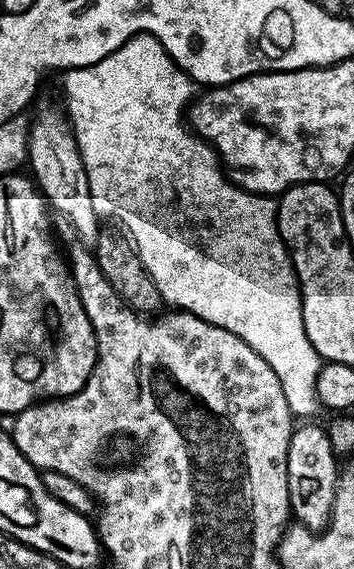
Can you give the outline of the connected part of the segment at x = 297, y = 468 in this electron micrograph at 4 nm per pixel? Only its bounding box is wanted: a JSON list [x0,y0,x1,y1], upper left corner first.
[286,421,338,532]

